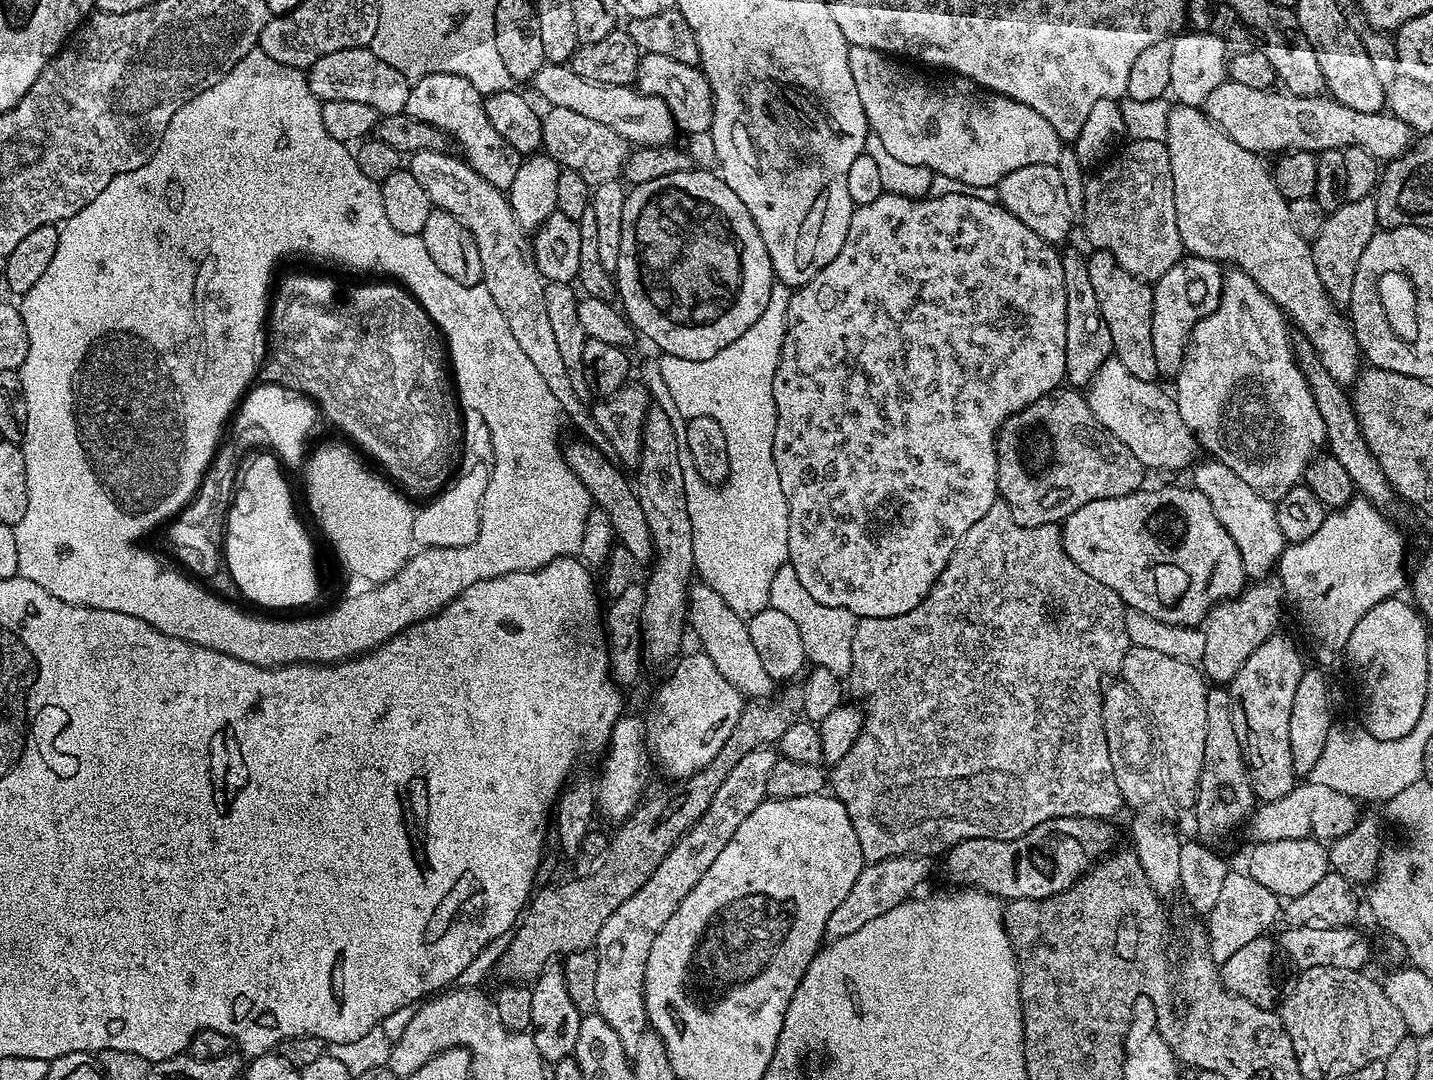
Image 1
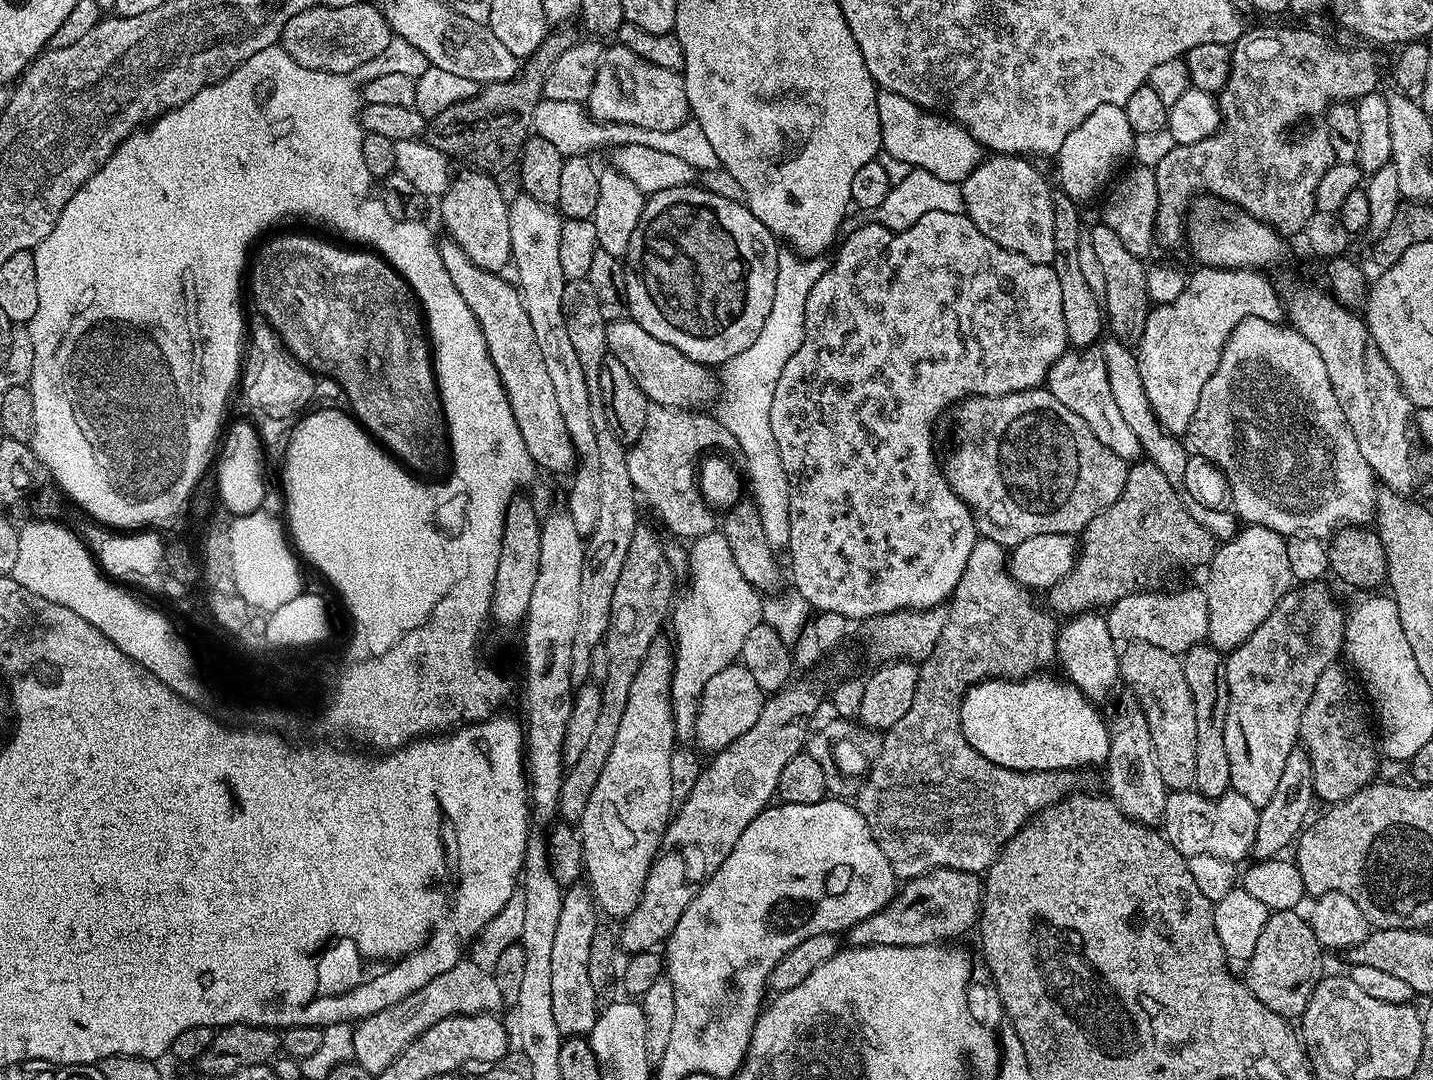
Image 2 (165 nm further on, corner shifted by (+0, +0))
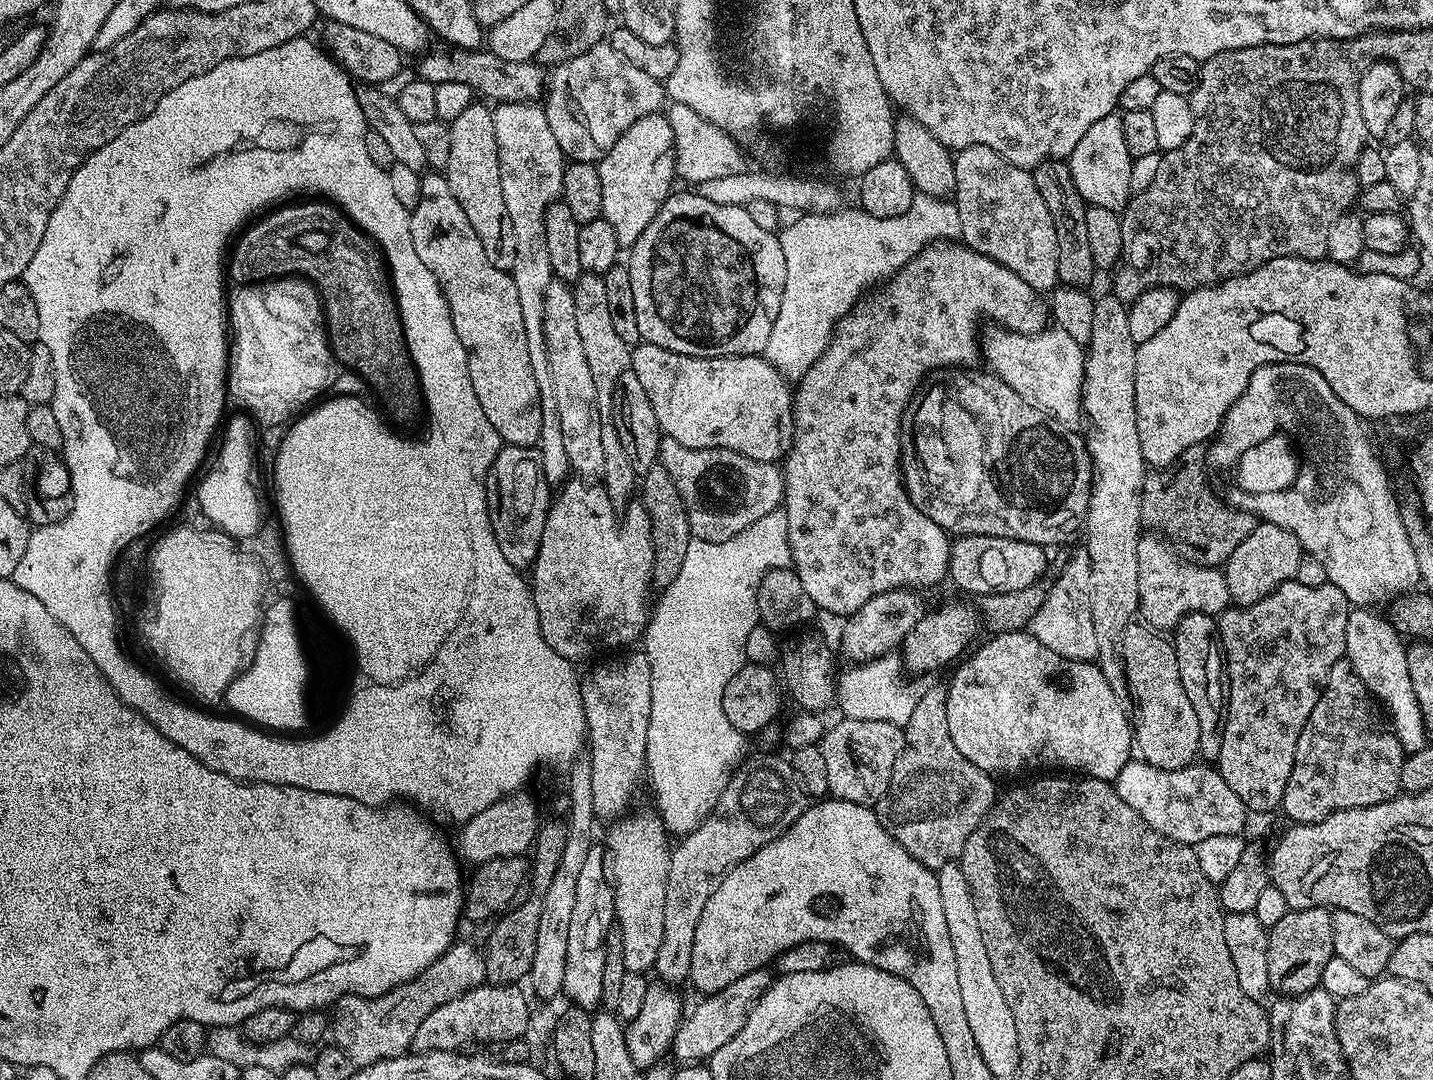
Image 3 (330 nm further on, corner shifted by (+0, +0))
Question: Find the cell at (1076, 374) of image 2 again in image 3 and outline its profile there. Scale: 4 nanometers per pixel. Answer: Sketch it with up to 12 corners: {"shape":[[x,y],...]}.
{"shape":[[992,326],[982,356],[1065,426],[1084,416],[1085,349],[1066,330]]}

